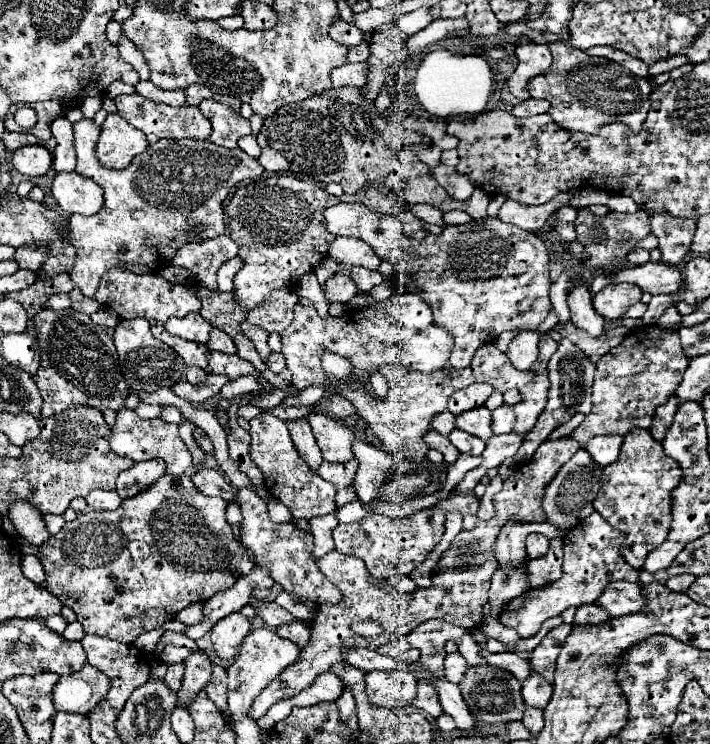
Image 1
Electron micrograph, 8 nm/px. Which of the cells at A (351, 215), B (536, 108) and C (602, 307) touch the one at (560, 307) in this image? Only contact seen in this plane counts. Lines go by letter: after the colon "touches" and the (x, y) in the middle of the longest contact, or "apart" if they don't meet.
A: touches (550, 297)
B: apart
C: apart

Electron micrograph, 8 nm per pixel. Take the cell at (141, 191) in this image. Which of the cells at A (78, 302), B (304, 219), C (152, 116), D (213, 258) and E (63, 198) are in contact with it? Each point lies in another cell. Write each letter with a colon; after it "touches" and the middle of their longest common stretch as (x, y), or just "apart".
A: touches (82, 292)
B: touches (252, 180)
C: touches (179, 138)
D: touches (175, 252)
E: touches (102, 193)

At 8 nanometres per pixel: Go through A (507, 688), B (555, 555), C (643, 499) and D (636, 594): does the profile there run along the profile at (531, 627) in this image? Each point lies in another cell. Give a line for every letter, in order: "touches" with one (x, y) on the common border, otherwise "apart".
A: apart
B: touches (561, 569)
C: touches (623, 536)
D: touches (613, 581)

